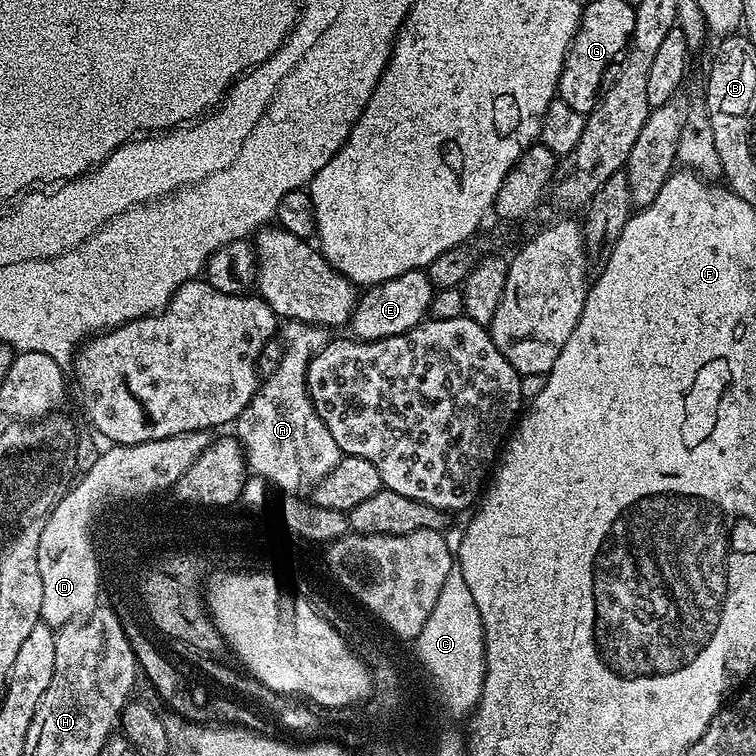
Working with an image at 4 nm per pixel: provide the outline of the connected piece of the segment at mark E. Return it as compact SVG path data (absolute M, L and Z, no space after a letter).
M417 270L398 274L398 278L390 278L381 284L373 284L367 289L368 292L359 297L356 302L356 309L352 311L350 321L351 335L357 340L381 340L391 336L406 336L410 329L417 328L424 323L432 307L432 297L434 295L434 285L432 279L428 277L427 271Z

